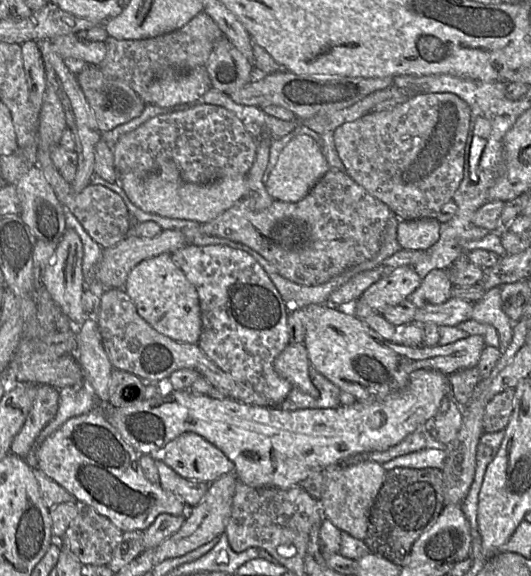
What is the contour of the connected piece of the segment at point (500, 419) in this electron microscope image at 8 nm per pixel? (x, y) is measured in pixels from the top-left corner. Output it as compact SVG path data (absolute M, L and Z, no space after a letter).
M515 388L496 394L486 405L483 417L484 433L504 430L513 412Z

